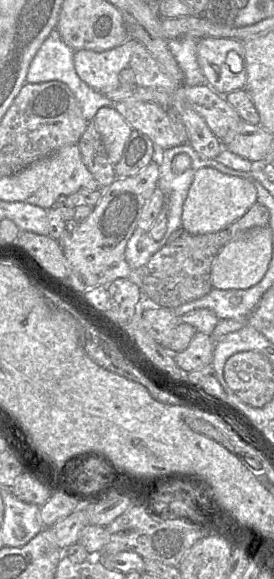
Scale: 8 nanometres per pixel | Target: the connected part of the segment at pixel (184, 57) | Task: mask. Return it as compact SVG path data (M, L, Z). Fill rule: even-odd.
M183 36L169 40L168 43L172 55L184 73L183 84L188 86L195 86L204 82L204 77L197 61L198 40L190 36Z

